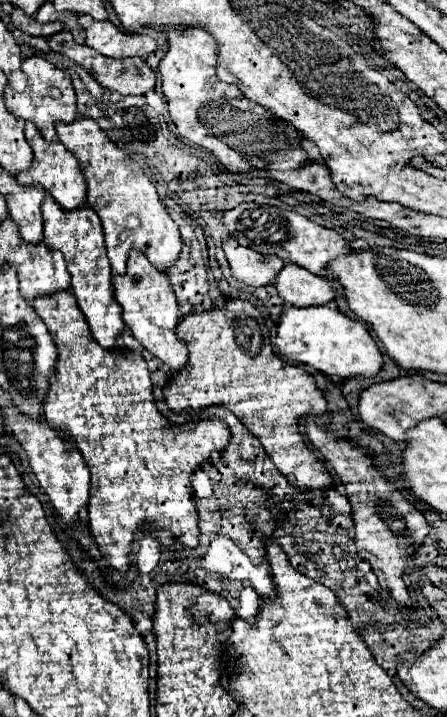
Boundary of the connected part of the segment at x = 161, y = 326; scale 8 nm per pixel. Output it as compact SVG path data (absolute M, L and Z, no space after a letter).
M132 250L128 254L126 274L112 276L112 288L114 288L114 298L122 308L122 318L126 326L132 330L134 338L140 340L140 344L148 352L152 352L156 358L168 364L172 372L178 372L188 360L188 350L186 350L186 344L176 336L180 310L178 310L174 288L168 280L168 274L154 268L142 252Z

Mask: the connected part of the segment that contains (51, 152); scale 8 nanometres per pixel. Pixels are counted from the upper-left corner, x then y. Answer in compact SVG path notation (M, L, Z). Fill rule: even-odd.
M32 120L26 122L26 140L34 150L34 160L28 170L24 170L16 176L16 180L26 186L28 184L42 184L44 190L48 194L52 194L54 200L66 210L74 210L74 208L82 206L86 202L86 178L82 174L82 168L80 168L76 156L72 152L68 152L62 142L46 142Z

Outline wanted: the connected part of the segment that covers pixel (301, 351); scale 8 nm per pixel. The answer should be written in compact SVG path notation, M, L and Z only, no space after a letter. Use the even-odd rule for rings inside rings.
M286 304L278 326L276 346L280 358L290 362L302 362L326 376L338 378L374 378L382 368L382 352L378 350L368 328L360 320L344 316L340 310L330 306L296 308Z

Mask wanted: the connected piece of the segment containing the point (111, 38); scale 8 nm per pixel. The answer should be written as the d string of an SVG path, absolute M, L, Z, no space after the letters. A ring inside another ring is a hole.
M82 14L78 22L86 30L86 44L110 58L130 58L130 56L146 58L158 48L154 38L146 34L134 34L134 36L124 34L108 20L98 22L92 16Z

